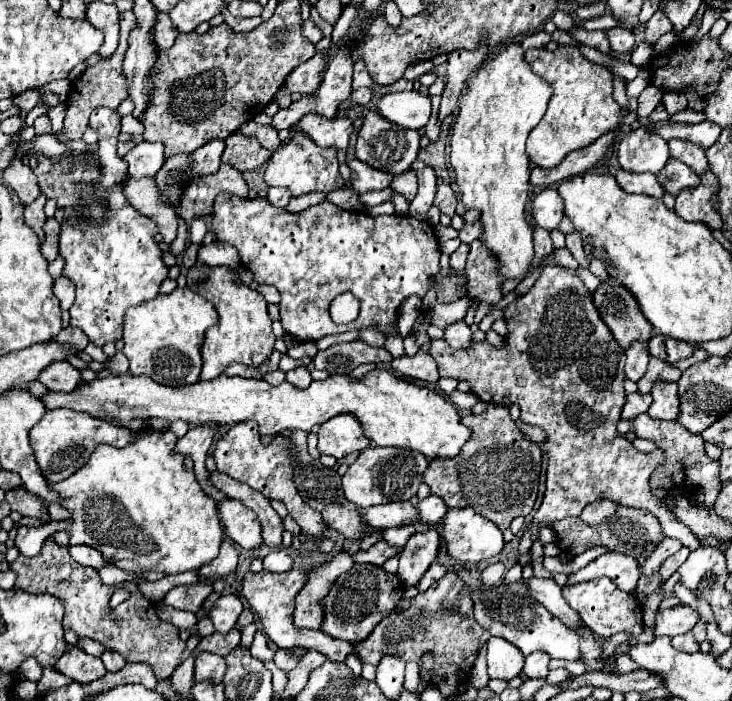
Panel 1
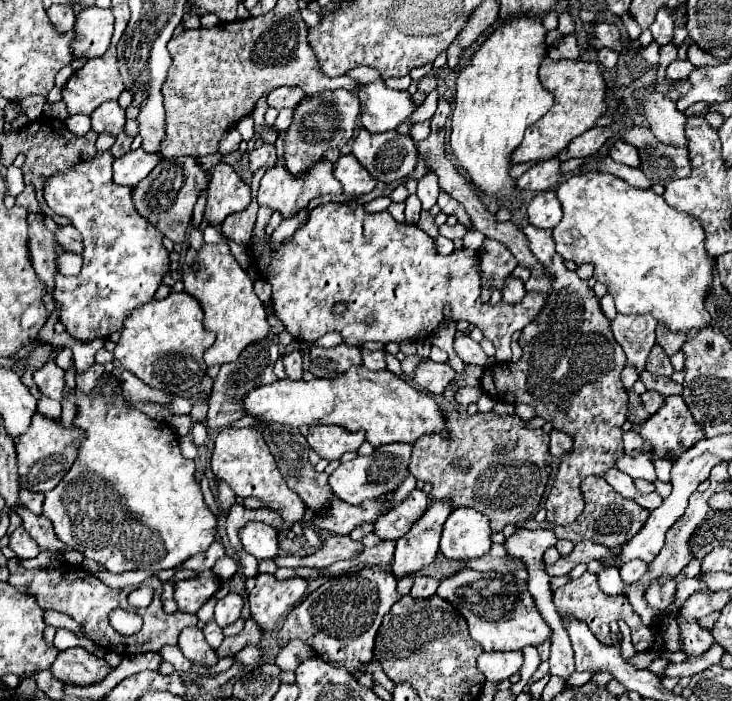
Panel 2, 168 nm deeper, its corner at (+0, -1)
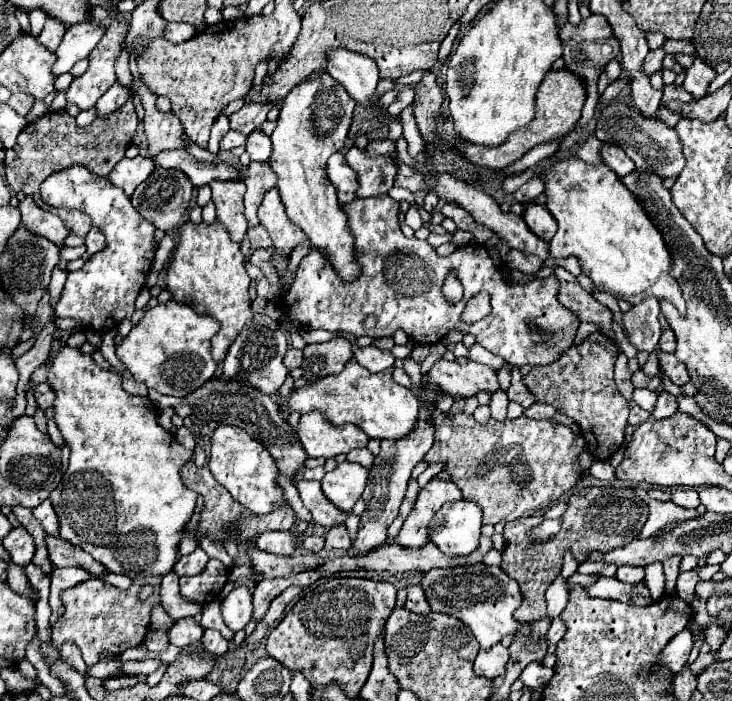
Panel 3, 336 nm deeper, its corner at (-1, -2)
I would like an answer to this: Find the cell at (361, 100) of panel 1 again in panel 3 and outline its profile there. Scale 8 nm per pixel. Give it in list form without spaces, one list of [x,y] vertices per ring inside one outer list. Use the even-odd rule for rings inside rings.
[[[315,72],[283,98],[277,128],[271,134],[273,154],[269,158],[271,168],[277,174],[277,188],[289,220],[307,234],[311,246],[325,254],[333,264],[333,270],[345,282],[353,282],[359,276],[361,266],[355,258],[347,214],[337,200],[337,190],[329,182],[325,166],[327,158],[339,152],[345,144],[353,108],[355,100],[347,90],[343,90],[343,86],[339,86],[339,82],[335,82],[327,72]]]

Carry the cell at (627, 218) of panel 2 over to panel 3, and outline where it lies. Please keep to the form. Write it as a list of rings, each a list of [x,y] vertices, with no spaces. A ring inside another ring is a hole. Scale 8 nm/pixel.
[[[561,158],[547,166],[539,178],[545,184],[545,208],[551,212],[551,216],[557,220],[559,228],[557,234],[551,240],[551,250],[549,254],[553,258],[567,258],[575,256],[581,264],[583,274],[589,274],[597,290],[603,290],[607,294],[615,294],[617,298],[627,300],[629,304],[639,304],[647,296],[655,298],[667,298],[679,314],[685,314],[685,300],[681,296],[677,280],[669,274],[671,272],[671,254],[667,252],[667,246],[663,242],[663,236],[645,210],[639,206],[635,196],[621,184],[621,180],[615,176],[615,172],[609,170],[609,166],[603,164],[587,164],[579,158]]]

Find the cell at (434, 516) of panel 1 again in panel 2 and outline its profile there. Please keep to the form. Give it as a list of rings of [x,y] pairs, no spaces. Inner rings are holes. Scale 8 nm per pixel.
[[[418,489],[412,491],[398,507],[374,523],[374,533],[384,541],[398,541],[406,531],[412,529],[414,521],[422,517],[422,511],[426,511],[428,503],[428,495]]]

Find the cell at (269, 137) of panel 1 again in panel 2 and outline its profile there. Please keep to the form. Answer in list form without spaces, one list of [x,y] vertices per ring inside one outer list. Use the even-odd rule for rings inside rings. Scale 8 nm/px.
[[[262,143],[260,147],[254,147],[250,151],[250,169],[256,171],[262,165],[268,165],[268,167],[276,165],[276,147],[270,143]]]

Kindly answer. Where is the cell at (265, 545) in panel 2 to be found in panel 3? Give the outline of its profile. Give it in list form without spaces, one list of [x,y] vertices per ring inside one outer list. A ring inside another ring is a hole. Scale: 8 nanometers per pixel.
[[[271,530],[271,532],[263,532],[257,536],[257,548],[263,552],[279,554],[279,556],[291,556],[297,552],[299,540],[295,538],[293,532]]]

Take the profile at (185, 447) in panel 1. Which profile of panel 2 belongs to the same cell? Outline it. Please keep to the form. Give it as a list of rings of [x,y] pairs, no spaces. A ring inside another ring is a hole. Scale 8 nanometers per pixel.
[[[268,337],[268,339],[262,339],[262,341],[256,341],[252,343],[248,349],[244,349],[244,353],[234,361],[234,363],[226,363],[222,365],[220,373],[216,375],[214,379],[214,387],[212,387],[212,395],[210,395],[210,401],[208,401],[208,417],[204,421],[204,425],[210,429],[210,431],[218,431],[218,429],[224,429],[224,427],[230,427],[232,421],[240,419],[244,413],[242,411],[236,411],[236,405],[242,405],[242,397],[254,389],[254,387],[260,387],[260,385],[270,385],[274,383],[278,377],[274,375],[274,363],[276,359],[280,357],[280,349],[278,345]]]

